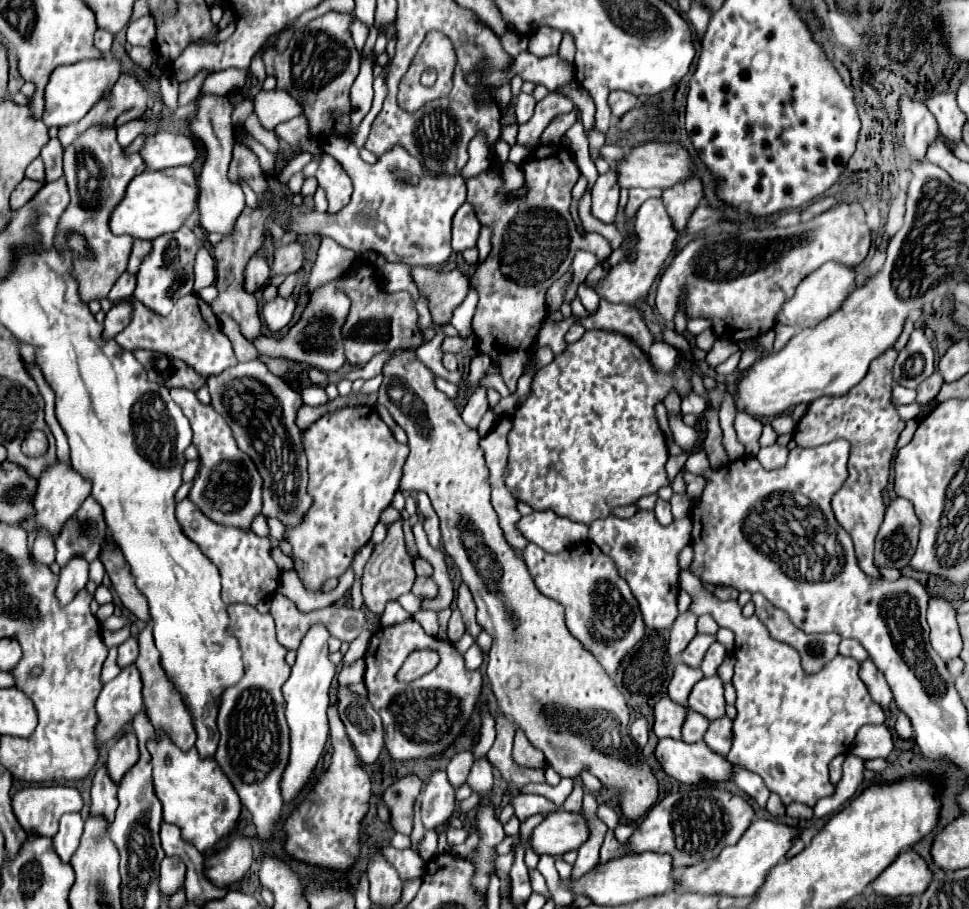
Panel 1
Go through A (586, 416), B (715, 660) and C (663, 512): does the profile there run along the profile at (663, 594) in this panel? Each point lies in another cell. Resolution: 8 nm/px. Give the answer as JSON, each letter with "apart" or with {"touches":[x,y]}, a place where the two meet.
{"A":{"touches":[600,518]},"B":"apart","C":{"touches":[659,521]}}

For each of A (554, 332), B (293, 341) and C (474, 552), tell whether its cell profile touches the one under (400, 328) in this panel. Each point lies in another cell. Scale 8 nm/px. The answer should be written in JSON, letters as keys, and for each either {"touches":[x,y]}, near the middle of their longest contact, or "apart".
{"A":"apart","B":{"touches":[344,320]},"C":{"touches":[402,348]}}

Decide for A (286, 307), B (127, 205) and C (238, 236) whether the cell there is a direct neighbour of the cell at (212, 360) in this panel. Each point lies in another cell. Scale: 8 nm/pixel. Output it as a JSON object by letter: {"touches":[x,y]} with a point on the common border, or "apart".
{"A":"apart","B":"apart","C":{"touches":[213,311]}}

